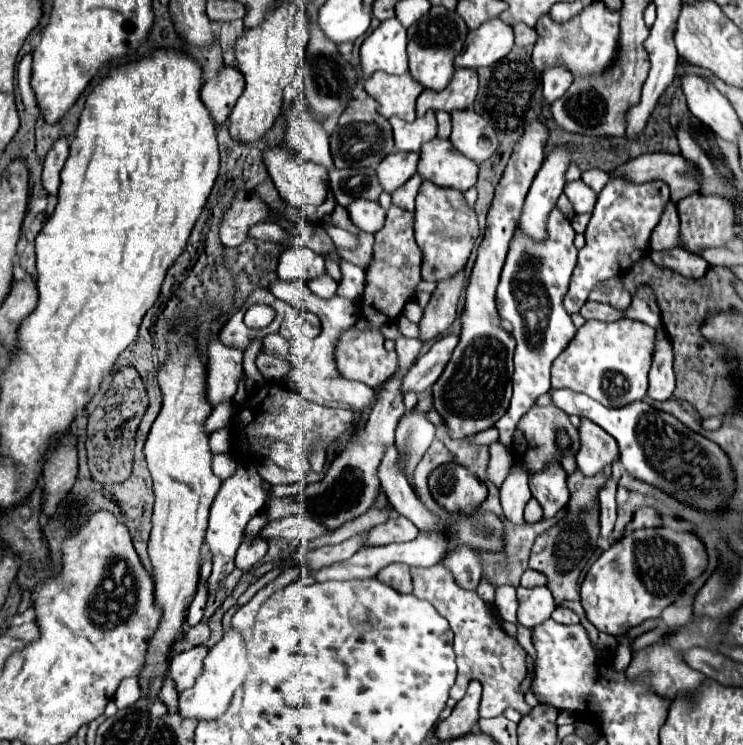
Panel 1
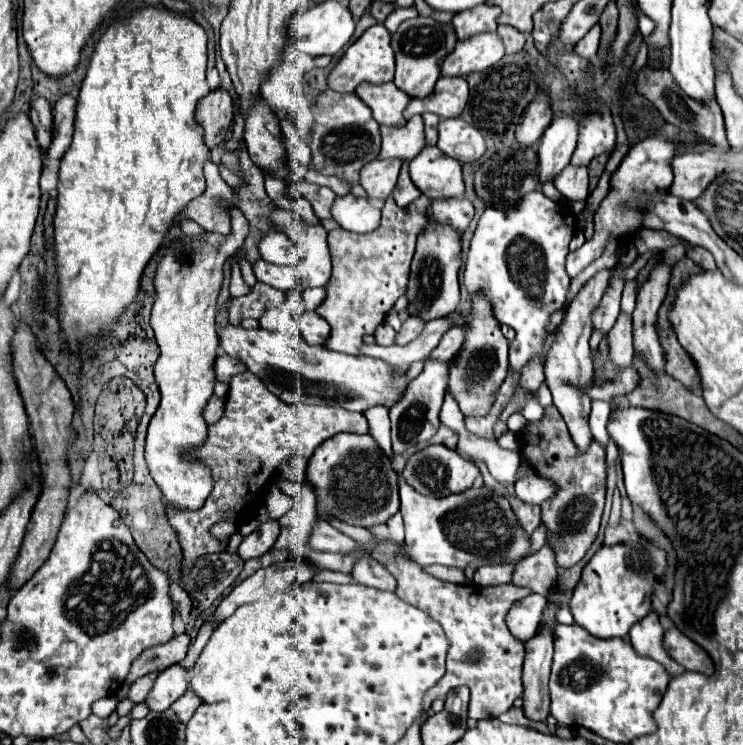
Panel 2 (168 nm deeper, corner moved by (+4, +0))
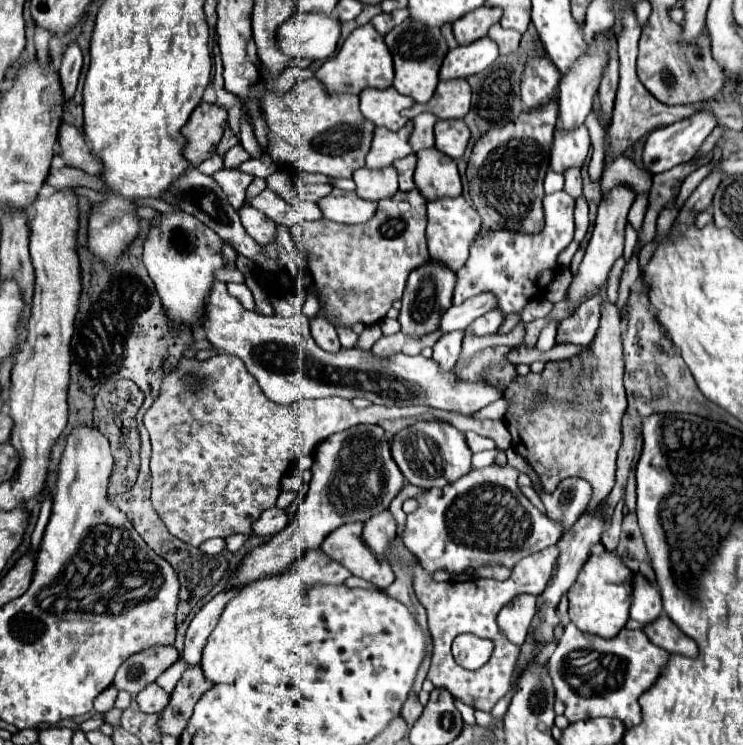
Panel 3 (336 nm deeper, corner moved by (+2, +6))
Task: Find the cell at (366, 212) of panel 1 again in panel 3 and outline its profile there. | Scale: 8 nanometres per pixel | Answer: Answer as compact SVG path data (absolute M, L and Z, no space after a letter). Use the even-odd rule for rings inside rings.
M334 188L326 198L318 202L318 206L328 220L342 224L362 224L374 216L378 202L368 202L356 192Z

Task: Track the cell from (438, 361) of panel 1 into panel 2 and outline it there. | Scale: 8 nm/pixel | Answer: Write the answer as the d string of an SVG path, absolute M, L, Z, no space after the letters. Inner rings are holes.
M462 326L450 328L444 334L442 342L438 344L438 348L430 354L430 358L432 360L450 360L450 358L454 358L460 352L462 344L464 344L464 328Z

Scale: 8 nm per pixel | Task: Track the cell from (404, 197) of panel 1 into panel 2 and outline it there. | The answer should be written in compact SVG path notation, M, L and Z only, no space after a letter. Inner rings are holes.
M404 162L402 170L400 170L400 176L398 176L398 184L392 192L392 198L396 200L398 206L406 206L406 204L414 202L418 196L420 196L420 190L412 184L412 180L408 176L408 164Z

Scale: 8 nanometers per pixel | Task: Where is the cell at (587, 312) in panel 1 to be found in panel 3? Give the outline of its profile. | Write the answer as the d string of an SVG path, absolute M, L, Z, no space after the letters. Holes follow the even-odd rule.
M616 188L608 194L606 200L600 202L600 208L598 208L598 218L596 218L596 226L594 226L594 232L592 232L592 238L588 242L588 248L586 248L586 254L580 262L580 268L578 268L578 274L574 276L572 280L572 286L568 290L568 298L572 302L578 302L582 296L586 296L588 292L594 292L598 290L606 280L608 280L608 274L614 266L614 262L622 256L622 250L624 250L624 222L626 222L626 216L628 216L628 210L634 202L634 194L632 190L624 190L624 188Z

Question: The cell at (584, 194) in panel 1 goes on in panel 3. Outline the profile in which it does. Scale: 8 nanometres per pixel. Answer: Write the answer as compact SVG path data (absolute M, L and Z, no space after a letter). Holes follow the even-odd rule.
M580 126L572 132L556 132L552 150L550 150L550 166L554 172L564 174L568 168L582 168L590 150L588 128Z

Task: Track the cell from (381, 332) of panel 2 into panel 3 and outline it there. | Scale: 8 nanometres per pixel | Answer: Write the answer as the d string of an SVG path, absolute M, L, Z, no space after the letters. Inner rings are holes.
M374 324L374 326L366 326L366 330L360 334L360 342L356 348L372 348L372 344L382 336L382 330L380 330L380 324Z

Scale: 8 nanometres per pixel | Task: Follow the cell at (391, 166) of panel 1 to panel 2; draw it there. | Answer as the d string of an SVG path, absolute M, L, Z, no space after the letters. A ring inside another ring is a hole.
M372 160L360 170L360 184L366 190L368 198L386 200L398 180L402 160Z

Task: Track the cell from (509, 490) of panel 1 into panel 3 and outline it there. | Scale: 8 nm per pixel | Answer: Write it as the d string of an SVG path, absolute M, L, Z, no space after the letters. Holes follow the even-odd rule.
M464 432L464 436L466 436L466 444L468 444L468 448L472 452L482 452L482 450L496 448L496 442L494 440L490 440L486 436L480 436L476 432Z

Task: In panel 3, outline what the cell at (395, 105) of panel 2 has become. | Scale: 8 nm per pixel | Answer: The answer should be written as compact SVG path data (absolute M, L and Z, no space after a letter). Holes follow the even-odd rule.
M394 86L384 90L368 88L360 92L360 112L364 118L390 130L400 130L408 122L404 116L400 116L400 112L412 104L414 100L402 96L398 90L394 90Z

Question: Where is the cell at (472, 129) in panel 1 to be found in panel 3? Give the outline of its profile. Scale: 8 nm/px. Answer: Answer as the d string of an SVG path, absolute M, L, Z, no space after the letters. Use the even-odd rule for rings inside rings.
M462 118L438 120L434 126L434 136L436 136L436 148L454 160L464 156L470 142L470 130Z

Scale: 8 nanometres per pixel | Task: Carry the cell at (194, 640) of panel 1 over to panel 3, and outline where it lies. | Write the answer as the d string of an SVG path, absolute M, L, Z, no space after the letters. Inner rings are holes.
M152 646L148 650L142 650L120 666L114 678L114 688L138 694L148 682L154 682L178 658L180 652L174 646Z

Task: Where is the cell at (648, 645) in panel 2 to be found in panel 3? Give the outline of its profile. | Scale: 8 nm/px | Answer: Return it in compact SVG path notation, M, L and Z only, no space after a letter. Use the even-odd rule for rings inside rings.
M640 574L634 576L634 598L630 608L630 618L640 622L642 628L652 624L656 618L660 618L662 612L662 600L660 592Z

